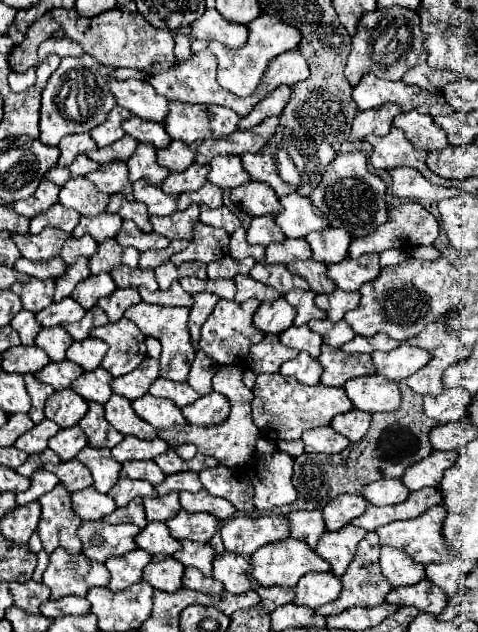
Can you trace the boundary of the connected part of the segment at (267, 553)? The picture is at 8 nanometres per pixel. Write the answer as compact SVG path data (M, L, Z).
M296 538L264 544L250 556L250 564L252 564L252 576L260 586L294 586L308 572L330 570L330 564L326 564L326 560L322 560L304 540L296 540Z

